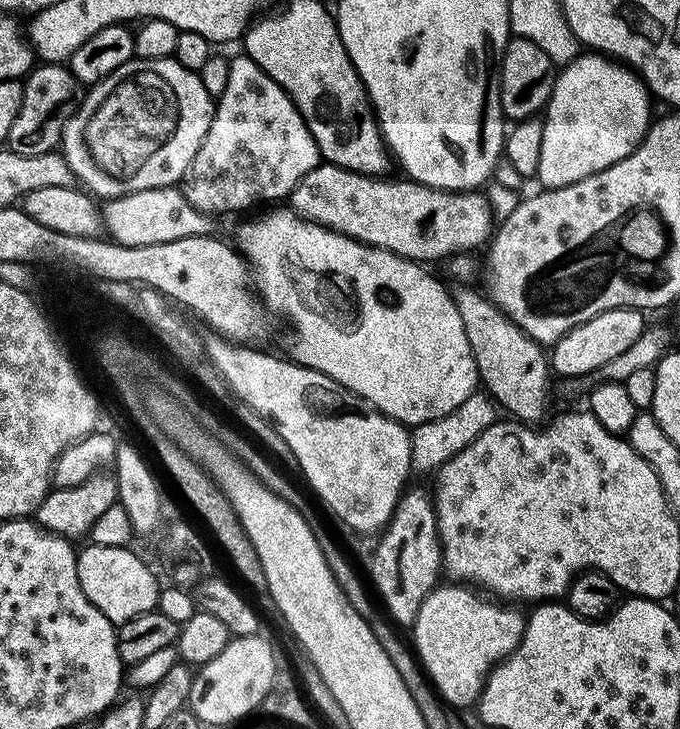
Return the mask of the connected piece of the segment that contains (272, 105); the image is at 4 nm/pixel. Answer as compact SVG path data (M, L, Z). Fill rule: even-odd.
M247 54L239 55L229 59L230 82L226 82L226 90L215 101L210 130L206 130L206 138L202 138L202 146L198 146L198 154L194 154L182 181L182 191L190 206L211 218L218 217L219 212L244 212L263 200L284 200L322 163L314 134L310 134L287 90L278 86Z

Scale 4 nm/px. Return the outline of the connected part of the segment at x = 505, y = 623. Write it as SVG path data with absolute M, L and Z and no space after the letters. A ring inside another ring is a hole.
M460 582L447 583L441 583L433 588L432 593L422 602L416 623L410 628L413 640L411 643L414 645L415 655L441 701L453 709L462 710L460 708L468 708L471 704L473 707L479 701L484 684L488 680L488 675L492 673L492 669L501 660L507 658L522 642L526 616L523 611L520 613L516 609L519 607L497 602L495 599L481 594L475 587L465 586Z

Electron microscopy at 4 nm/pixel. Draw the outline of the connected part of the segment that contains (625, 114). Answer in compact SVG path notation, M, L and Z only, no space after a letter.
M581 54L563 65L542 116L542 158L536 171L541 185L570 186L629 156L649 130L652 104L644 81L631 68L603 54Z

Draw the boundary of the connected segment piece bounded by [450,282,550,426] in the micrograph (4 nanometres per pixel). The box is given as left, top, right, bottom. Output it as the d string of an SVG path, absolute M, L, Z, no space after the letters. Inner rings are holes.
M456 282L451 285L450 291L474 354L479 383L488 387L487 395L501 409L504 407L511 419L529 426L539 425L545 419L544 411L548 408L549 357L545 349L531 340L483 291L475 292L470 287L469 283Z

